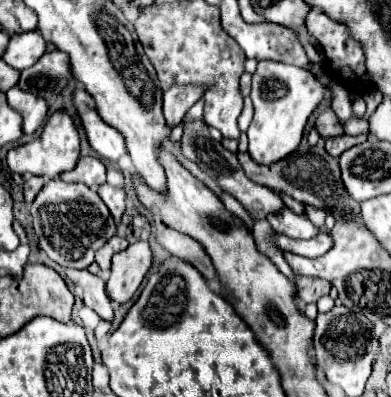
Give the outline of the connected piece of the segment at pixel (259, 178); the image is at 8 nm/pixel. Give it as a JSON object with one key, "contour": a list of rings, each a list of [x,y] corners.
{"contour":[[[320,140],[316,146],[300,146],[288,158],[278,160],[268,166],[254,162],[250,158],[250,154],[238,154],[238,162],[250,180],[254,180],[256,184],[268,186],[278,194],[286,194],[286,196],[302,202],[304,206],[316,206],[334,216],[352,216],[352,218],[360,216],[360,204],[354,202],[350,198],[350,194],[346,192],[344,182],[340,178],[338,158],[334,158],[326,152],[324,140]]]}

